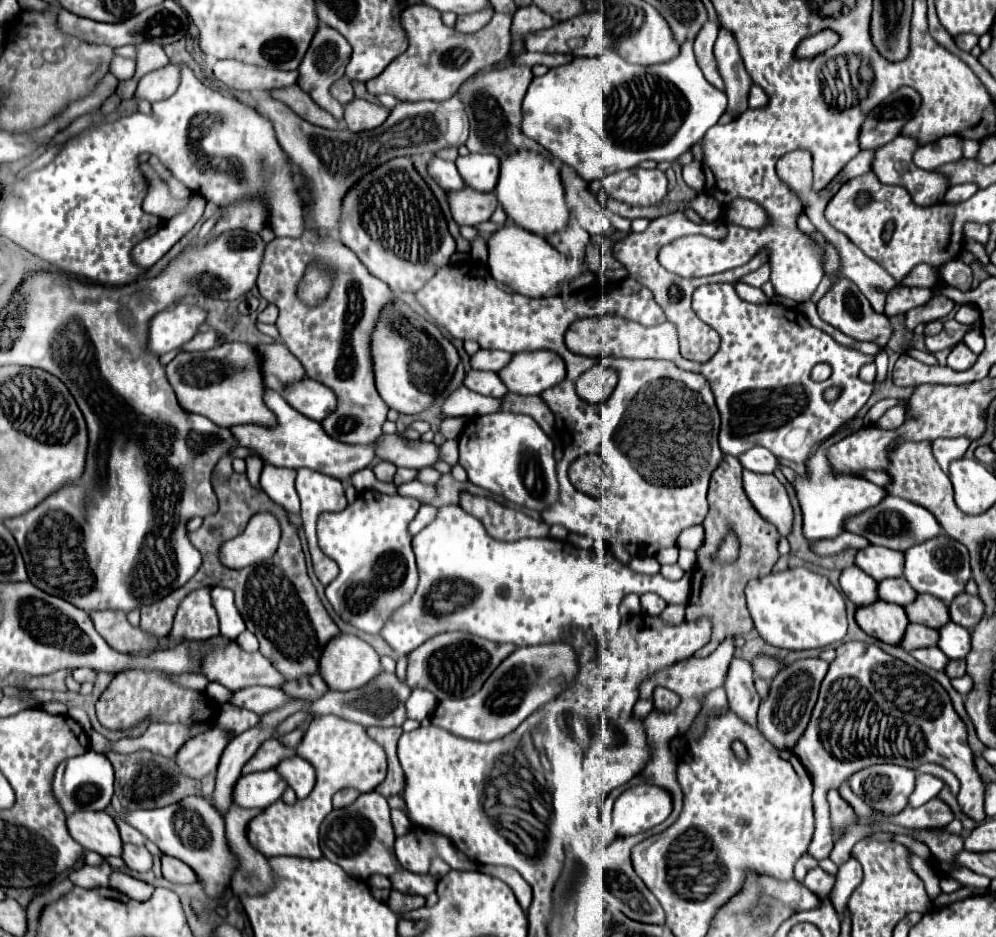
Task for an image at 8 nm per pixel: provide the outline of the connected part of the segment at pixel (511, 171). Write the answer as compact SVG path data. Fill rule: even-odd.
M520 149L500 161L496 197L498 203L504 207L508 219L536 235L544 237L548 235L548 231L558 231L568 223L568 205L564 199L564 183L560 177L560 169L536 151Z

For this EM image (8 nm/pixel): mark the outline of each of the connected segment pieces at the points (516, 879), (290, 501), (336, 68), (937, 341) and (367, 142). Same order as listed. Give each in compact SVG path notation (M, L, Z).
M478 865L478 871L502 879L514 891L520 907L526 913L526 909L530 907L530 901L532 901L532 889L528 887L528 883L516 871L512 871L510 867L494 867L494 865Z
M264 465L260 483L262 483L264 493L272 501L276 501L278 505L282 505L286 511L298 513L300 511L300 501L298 501L296 489L294 489L294 477L296 477L294 469Z
M320 23L318 29L316 29L316 33L314 33L314 39L312 39L312 43L310 43L308 53L306 53L304 61L302 61L300 67L298 67L298 73L300 73L300 75L298 75L298 85L300 85L300 89L306 91L320 107L324 107L326 111L330 111L332 115L336 115L336 119L342 119L344 109L342 109L342 105L332 97L330 87L332 87L338 79L344 77L344 69L346 69L346 65L348 65L348 61L350 61L350 51L352 51L352 49L350 49L348 41L346 41L336 29L332 29L332 27L324 25L324 23Z
M948 319L944 323L944 329L938 333L938 335L932 335L932 337L926 337L926 349L930 353L936 353L936 351L942 351L942 349L950 349L954 347L956 343L960 343L964 339L964 335L972 329L980 329L980 321L976 321L974 325L962 325L958 323L956 319Z
M264 95L256 101L256 111L272 121L280 147L290 157L290 161L294 161L300 171L304 171L304 177L308 183L312 183L312 191L316 191L316 199L312 199L308 213L312 229L320 233L336 229L336 223L340 221L340 195L344 195L344 191L348 191L348 187L352 187L352 183L356 183L364 171L370 171L370 167L378 167L380 163L386 163L386 159L400 155L418 155L424 151L436 153L446 147L464 145L468 139L468 117L462 113L462 109L454 107L460 107L456 95L440 103L400 103L390 111L388 119L380 127L364 133L352 133L348 129L330 131L316 127L270 95Z

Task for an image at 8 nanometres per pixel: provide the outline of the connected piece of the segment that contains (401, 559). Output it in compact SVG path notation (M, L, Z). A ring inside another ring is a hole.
M370 489L370 491L362 491L358 499L350 503L344 511L322 513L318 519L318 545L340 567L338 577L326 587L326 597L334 607L334 611L346 623L354 625L364 633L378 633L384 627L388 615L396 607L404 605L412 597L412 591L416 591L418 571L416 571L412 547L410 547L412 537L408 535L408 523L414 519L418 507L420 503L416 499L400 497L400 495L384 495Z

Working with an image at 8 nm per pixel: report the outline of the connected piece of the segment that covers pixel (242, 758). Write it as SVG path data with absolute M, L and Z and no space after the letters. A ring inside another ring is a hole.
M296 699L296 703L292 703L292 707L284 707L284 711L276 711L276 715L264 715L264 717L262 717L262 723L260 723L258 727L248 729L248 731L236 735L236 737L226 745L226 749L224 749L224 753L222 753L222 759L220 759L220 765L218 765L216 789L214 789L214 793L210 795L212 805L214 805L222 815L226 815L228 809L234 805L234 799L232 799L232 797L234 797L234 785L236 785L236 781L242 777L242 767L246 765L246 761L256 753L256 749L260 747L260 743L262 743L264 739L268 739L268 737L276 737L276 733L274 733L274 725L278 725L278 723L284 721L288 715L292 715L292 713L304 709L304 707L306 707L306 701Z

